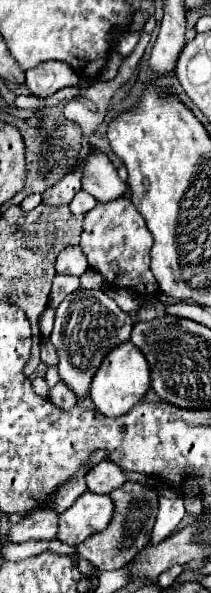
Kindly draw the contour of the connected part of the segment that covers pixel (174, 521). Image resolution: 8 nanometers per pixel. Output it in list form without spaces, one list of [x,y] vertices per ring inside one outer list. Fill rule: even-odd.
[[[160,490],[160,512],[154,524],[152,532],[152,542],[158,544],[160,540],[168,538],[180,520],[184,518],[184,500],[176,490]]]

